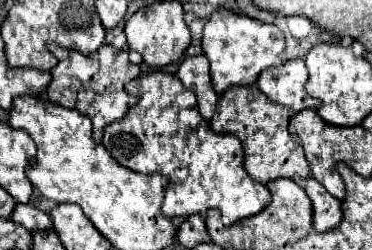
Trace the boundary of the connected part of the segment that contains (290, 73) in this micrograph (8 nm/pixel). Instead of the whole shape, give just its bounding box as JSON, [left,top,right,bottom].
[259,59,319,113]

